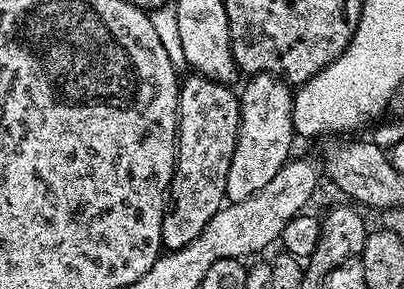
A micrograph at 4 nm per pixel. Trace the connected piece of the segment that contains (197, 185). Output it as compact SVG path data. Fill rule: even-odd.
M196 73L186 74L179 86L177 160L161 230L165 251L178 251L191 245L191 241L203 233L203 225L226 206L227 173L231 173L231 157L235 153L241 120L241 100L232 86Z

